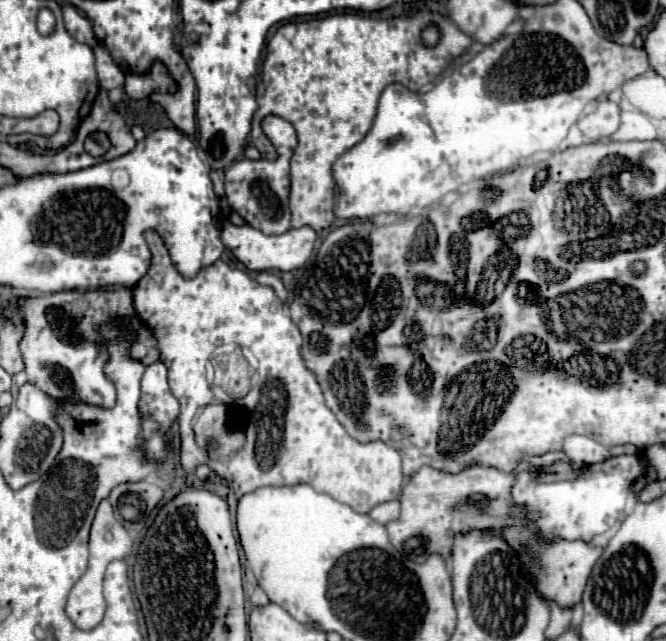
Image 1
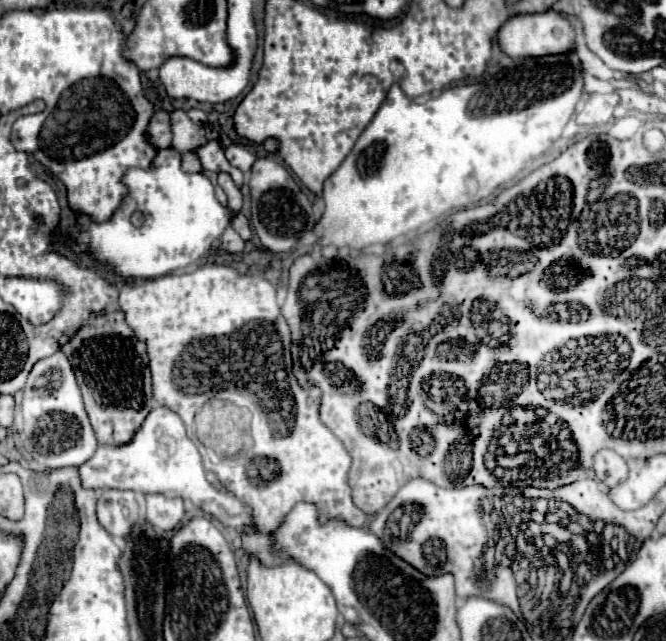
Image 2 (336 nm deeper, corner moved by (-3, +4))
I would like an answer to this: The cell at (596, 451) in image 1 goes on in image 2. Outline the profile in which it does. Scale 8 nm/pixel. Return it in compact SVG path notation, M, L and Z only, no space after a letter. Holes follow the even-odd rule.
M601 449L595 455L593 471L595 471L599 481L603 481L607 487L613 487L613 485L617 485L619 481L623 481L627 477L627 463L615 451Z

